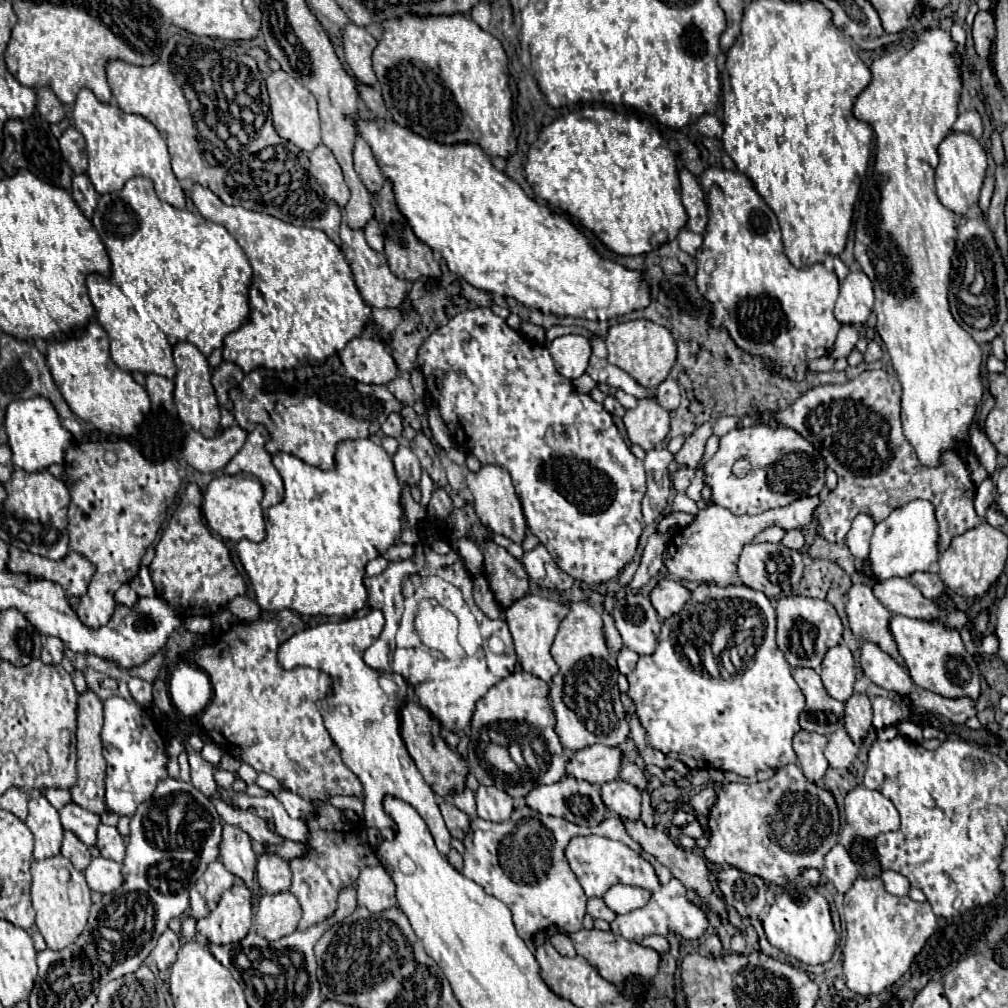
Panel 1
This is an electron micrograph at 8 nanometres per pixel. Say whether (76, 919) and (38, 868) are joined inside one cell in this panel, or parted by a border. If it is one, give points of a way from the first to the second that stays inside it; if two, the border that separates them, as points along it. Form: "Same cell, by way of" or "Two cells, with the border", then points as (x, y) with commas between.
Same cell, by way of (60, 904)

